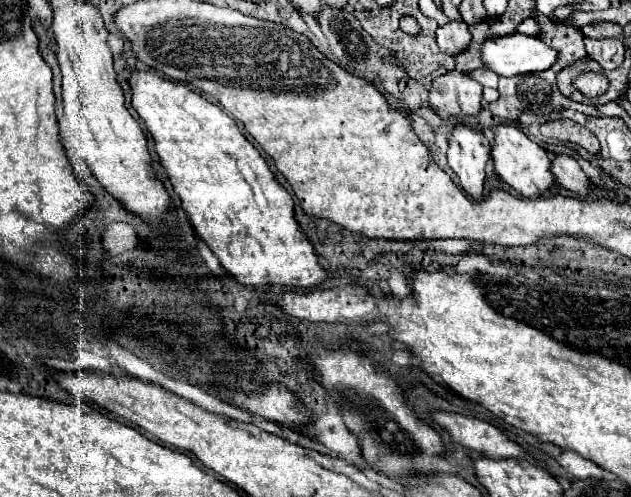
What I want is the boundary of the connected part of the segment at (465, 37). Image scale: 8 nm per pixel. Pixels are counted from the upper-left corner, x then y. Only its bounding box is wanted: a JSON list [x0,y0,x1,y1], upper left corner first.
[437,21,471,55]

